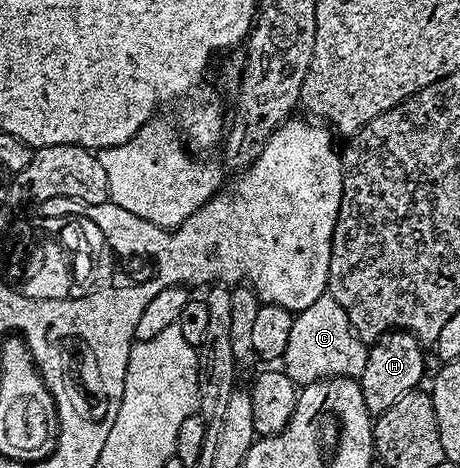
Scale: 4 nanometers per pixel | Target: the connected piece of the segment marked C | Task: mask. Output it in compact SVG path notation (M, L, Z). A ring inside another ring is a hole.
M330 296L314 299L310 307L299 310L294 316L294 328L290 331L290 343L282 358L282 368L290 380L303 387L327 377L351 377L359 379L366 371L369 346L359 341L356 332L346 319L346 311Z

